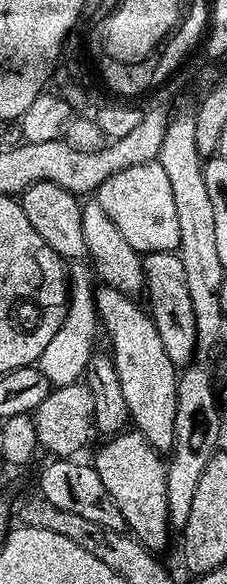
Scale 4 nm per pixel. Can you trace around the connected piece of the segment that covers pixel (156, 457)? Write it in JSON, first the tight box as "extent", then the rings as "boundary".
{"extent":[91,431,171,553],"boundary":[[[136,431],[114,433],[97,449],[91,458],[93,470],[103,479],[107,495],[119,507],[126,528],[141,545],[159,553],[165,548],[171,534],[167,515],[167,461],[164,456]]]}

